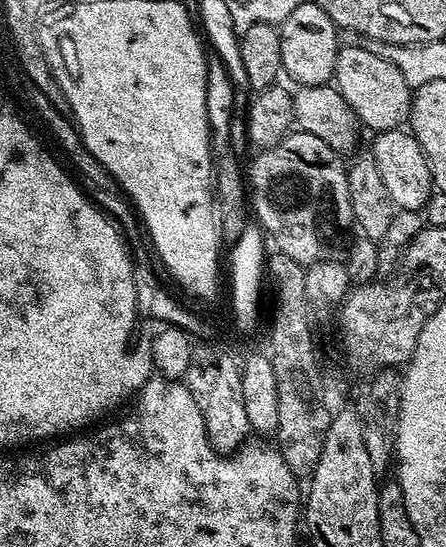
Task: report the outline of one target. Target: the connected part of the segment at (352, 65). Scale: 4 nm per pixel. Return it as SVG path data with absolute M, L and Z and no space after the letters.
M346 45L339 50L332 83L344 101L348 101L358 122L363 128L370 130L371 127L371 132L392 131L409 120L412 89L408 81L404 81L404 73L400 73L392 61L384 61L384 57L376 53L368 53L364 45Z

